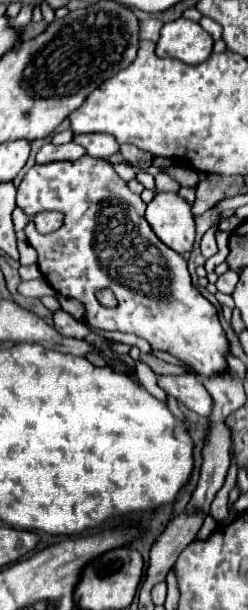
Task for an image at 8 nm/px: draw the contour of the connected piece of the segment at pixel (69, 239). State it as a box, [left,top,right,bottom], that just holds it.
[17,155,229,375]

